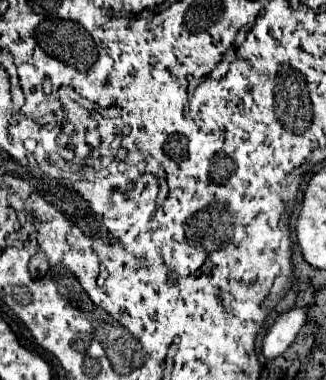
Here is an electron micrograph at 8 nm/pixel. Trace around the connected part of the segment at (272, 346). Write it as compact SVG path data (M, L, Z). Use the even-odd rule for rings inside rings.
M293 308L281 314L263 338L263 356L267 360L281 356L295 342L305 322L307 322L307 312L303 308Z

